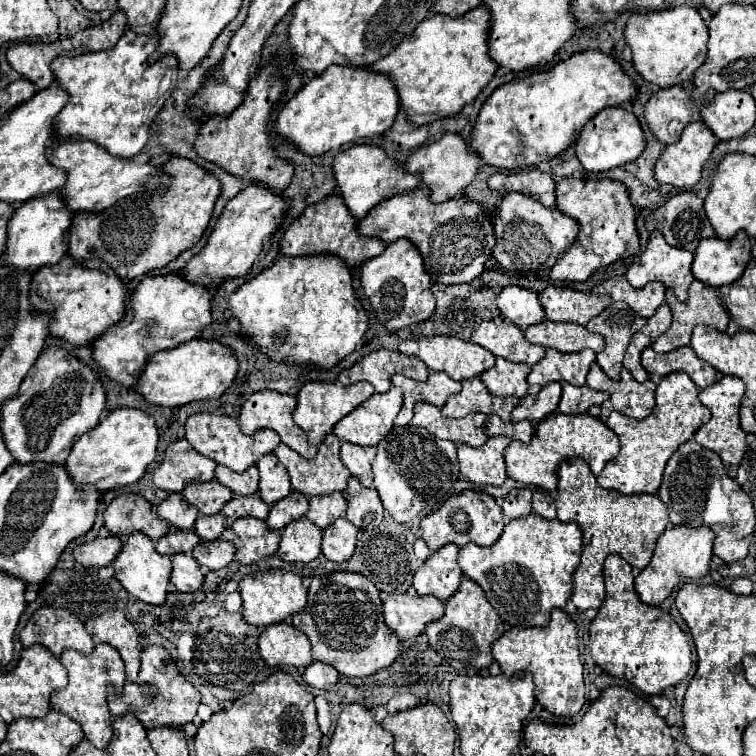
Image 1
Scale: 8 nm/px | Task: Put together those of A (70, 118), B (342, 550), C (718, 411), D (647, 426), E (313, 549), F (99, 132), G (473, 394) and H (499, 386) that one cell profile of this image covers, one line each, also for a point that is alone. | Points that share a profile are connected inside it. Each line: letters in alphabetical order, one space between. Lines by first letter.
A F
B
C
D
E
G
H

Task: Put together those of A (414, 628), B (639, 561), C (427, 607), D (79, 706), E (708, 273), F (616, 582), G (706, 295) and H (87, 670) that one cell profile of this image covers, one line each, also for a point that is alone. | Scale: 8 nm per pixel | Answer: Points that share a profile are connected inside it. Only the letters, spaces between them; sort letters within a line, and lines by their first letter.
A C
B
D H
E
F
G

